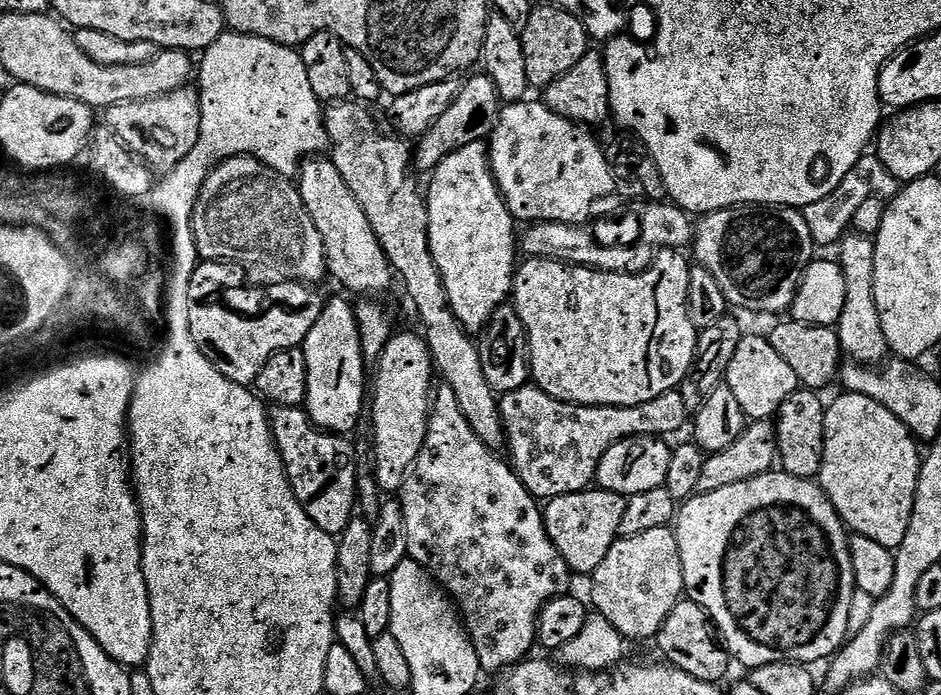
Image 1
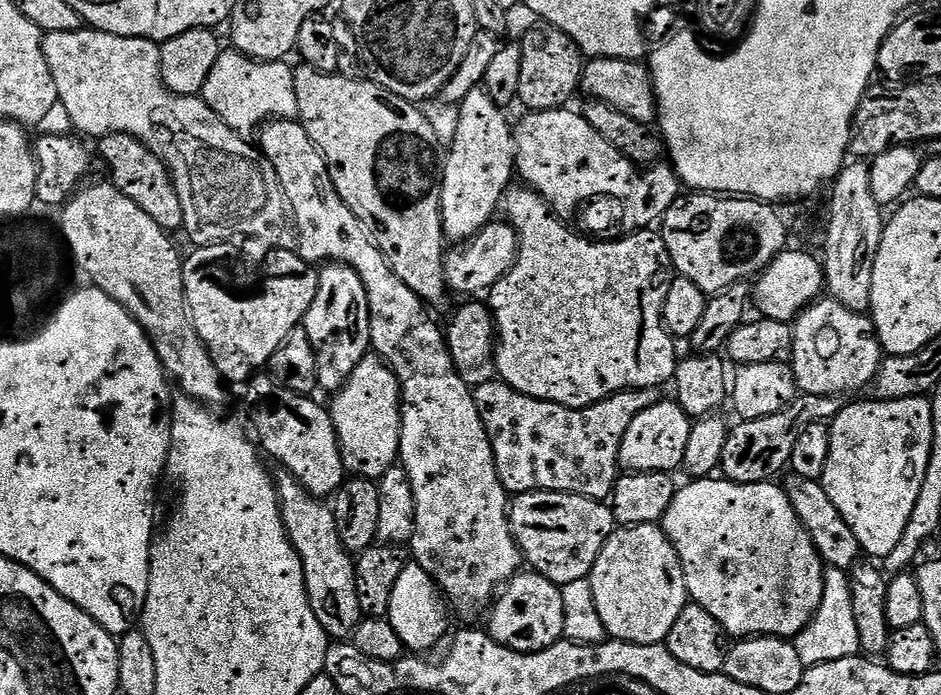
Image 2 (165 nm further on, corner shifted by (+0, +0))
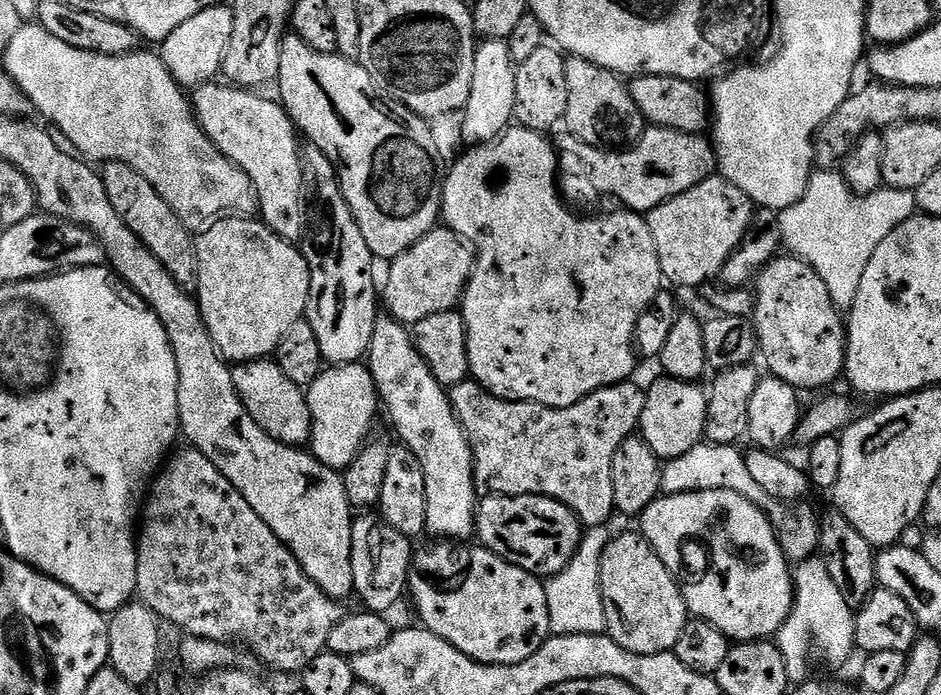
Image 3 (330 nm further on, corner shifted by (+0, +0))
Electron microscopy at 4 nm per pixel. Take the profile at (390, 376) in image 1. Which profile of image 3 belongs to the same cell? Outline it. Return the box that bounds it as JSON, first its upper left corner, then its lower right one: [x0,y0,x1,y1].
[306,362,381,468]

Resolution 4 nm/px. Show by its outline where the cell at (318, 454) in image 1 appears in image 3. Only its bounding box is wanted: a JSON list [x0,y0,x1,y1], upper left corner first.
[232,359,312,448]

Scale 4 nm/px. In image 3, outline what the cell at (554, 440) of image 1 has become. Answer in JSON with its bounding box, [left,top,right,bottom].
[448,378,646,529]

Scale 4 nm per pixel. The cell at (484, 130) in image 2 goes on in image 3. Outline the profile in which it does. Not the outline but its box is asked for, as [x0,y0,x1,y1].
[462,40,516,146]

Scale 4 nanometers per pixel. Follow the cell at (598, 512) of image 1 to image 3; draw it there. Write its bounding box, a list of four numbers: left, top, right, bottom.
[475,494,582,578]

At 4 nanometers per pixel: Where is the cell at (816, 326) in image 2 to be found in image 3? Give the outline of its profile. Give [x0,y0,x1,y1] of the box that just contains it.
[754,254,846,390]

